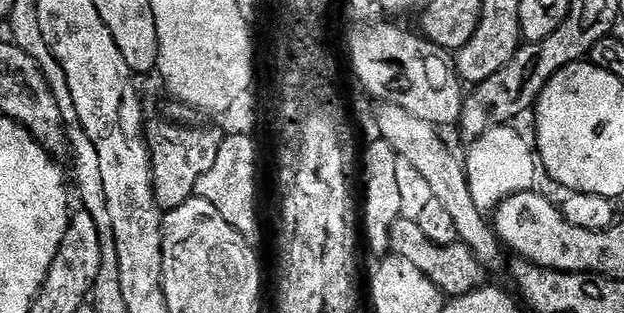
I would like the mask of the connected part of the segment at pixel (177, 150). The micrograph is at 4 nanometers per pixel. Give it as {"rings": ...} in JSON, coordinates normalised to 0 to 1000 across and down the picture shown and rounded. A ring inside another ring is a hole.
{"rings":[[[264,377],[232,387],[231,419],[244,518],[247,617],[250,645],[263,671],[280,665],[306,639],[314,607],[314,581],[345,527],[359,422],[349,409],[324,406],[280,396],[279,387]]]}

